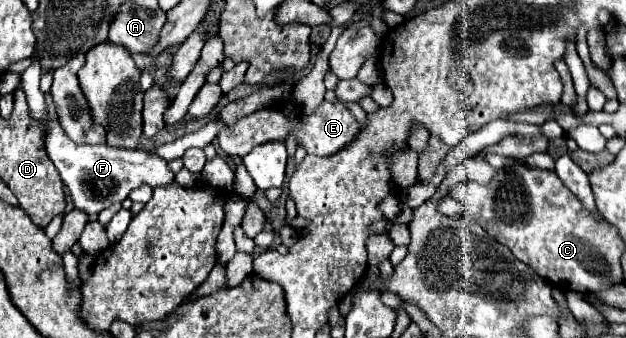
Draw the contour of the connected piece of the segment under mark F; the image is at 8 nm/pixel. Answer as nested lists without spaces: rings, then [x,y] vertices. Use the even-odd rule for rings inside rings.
[[[31,63],[21,75],[17,89],[23,89],[29,105],[29,115],[35,121],[41,121],[47,125],[45,129],[45,151],[53,165],[57,167],[63,185],[67,185],[71,201],[75,209],[87,213],[87,215],[99,215],[103,209],[111,207],[111,203],[121,203],[127,199],[127,195],[139,187],[139,183],[151,183],[151,187],[163,187],[175,179],[175,175],[169,171],[167,161],[141,149],[123,149],[123,147],[109,147],[109,145],[75,145],[65,131],[59,127],[59,123],[49,115],[45,95],[39,89],[39,77],[41,67],[39,63]]]

